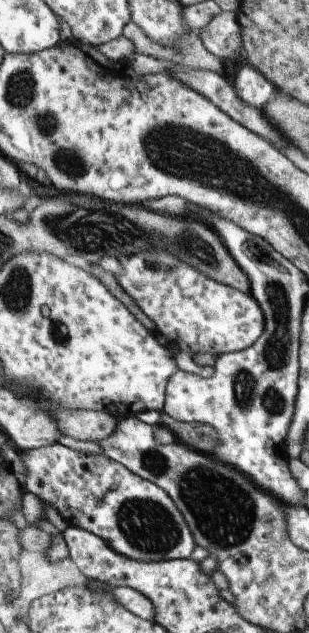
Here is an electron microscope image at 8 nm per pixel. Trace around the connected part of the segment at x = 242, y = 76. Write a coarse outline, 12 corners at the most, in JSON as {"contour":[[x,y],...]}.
{"contour":[[247,62],[235,74],[237,100],[260,109],[274,87]]}

